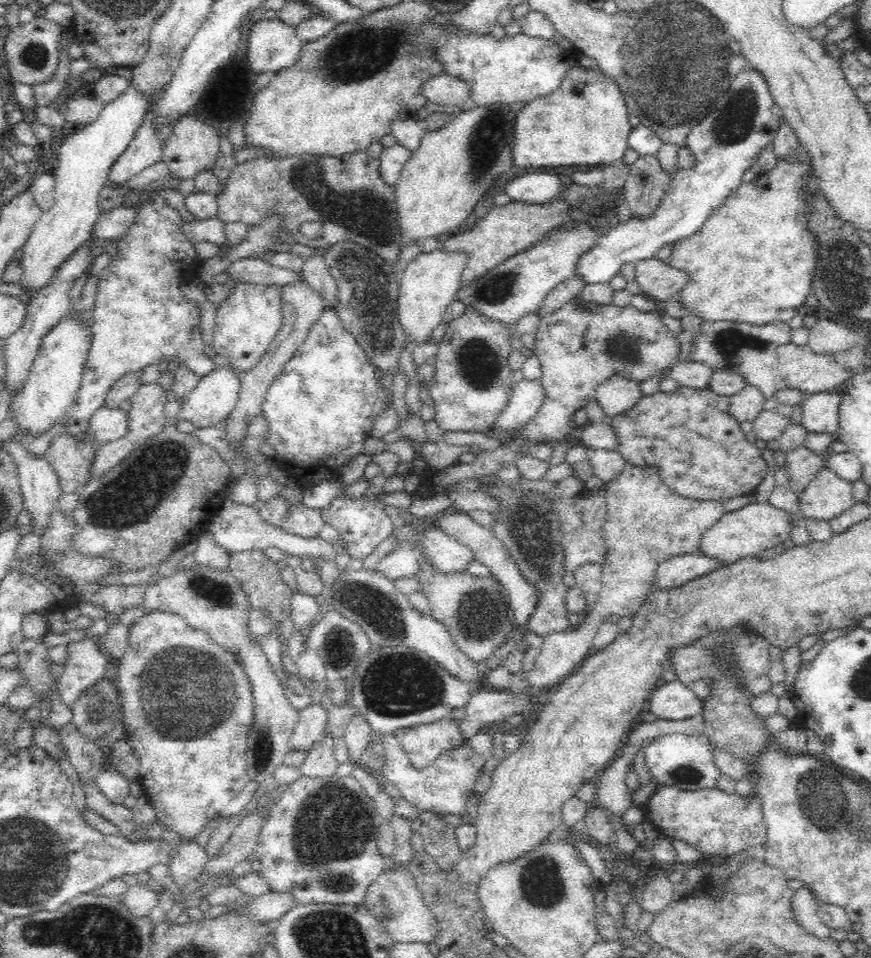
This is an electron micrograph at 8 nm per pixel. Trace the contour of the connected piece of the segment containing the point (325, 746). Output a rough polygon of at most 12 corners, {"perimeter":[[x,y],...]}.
{"perimeter":[[333,737],[307,752],[299,771],[306,779],[337,775]]}

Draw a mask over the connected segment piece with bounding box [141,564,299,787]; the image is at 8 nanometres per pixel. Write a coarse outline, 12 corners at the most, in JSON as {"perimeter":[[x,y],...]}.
{"perimeter":[[182,566],[148,586],[146,613],[176,613],[238,653],[254,696],[245,753],[266,786],[299,712],[247,629],[225,570]]}

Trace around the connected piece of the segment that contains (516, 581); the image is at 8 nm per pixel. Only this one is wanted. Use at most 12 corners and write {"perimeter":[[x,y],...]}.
{"perimeter":[[458,510],[435,526],[467,545],[507,597],[527,627],[537,598],[500,541]]}

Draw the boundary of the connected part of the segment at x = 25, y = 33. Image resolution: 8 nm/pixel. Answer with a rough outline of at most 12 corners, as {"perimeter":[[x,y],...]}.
{"perimeter":[[40,14],[5,31],[12,82],[50,82],[62,27]]}

